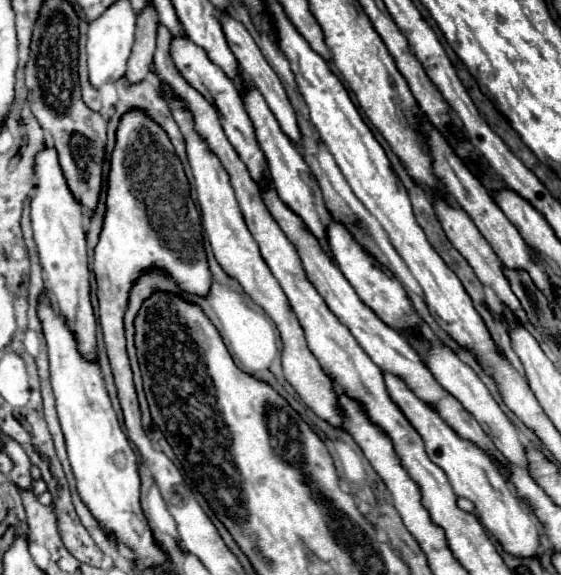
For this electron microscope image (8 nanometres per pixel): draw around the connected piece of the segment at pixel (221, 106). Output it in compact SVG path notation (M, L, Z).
M185 32L171 38L171 52L169 54L171 54L171 60L173 60L175 68L187 80L187 84L193 86L197 92L201 92L203 98L219 110L219 120L221 120L221 126L223 126L229 142L235 146L239 158L247 164L247 170L249 170L251 178L257 184L263 184L265 170L267 170L265 156L263 156L263 152L261 152L261 148L255 140L255 130L253 130L253 124L251 124L251 120L245 112L241 92L237 90L237 86L233 86L233 82L229 82L229 78L225 78L225 72L217 64L209 62L209 56L205 54L205 50L201 50L201 46L197 46Z

